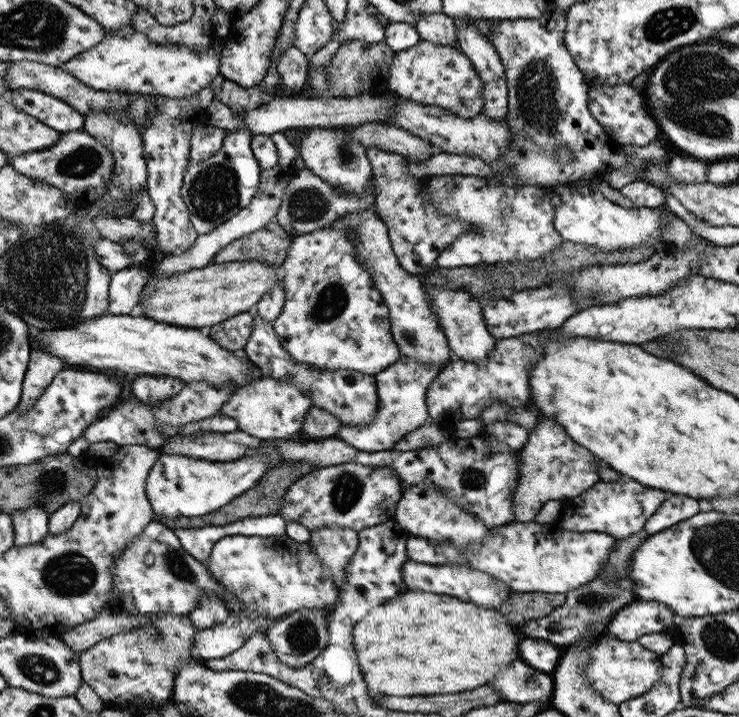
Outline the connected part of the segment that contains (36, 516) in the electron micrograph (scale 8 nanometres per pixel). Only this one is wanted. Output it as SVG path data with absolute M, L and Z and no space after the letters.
M40 507L15 511L12 515L14 546L24 547L40 543L48 533L50 515Z

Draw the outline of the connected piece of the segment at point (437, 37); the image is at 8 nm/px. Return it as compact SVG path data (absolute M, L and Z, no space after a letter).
M446 14L423 15L416 22L416 31L418 31L418 35L422 40L438 43L439 45L448 45L452 48L460 48L457 44L454 21Z

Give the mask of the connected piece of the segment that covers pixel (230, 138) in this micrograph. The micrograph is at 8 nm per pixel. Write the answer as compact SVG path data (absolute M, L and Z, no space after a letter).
M236 130L225 134L222 148L209 159L187 162L184 172L181 197L188 208L192 226L199 235L208 234L213 228L220 226L232 218L242 208L248 206L257 193L262 169L257 163L251 149L253 135L248 130Z

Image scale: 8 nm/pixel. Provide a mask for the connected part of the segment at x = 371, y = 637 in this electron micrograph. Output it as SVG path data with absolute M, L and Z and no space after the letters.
M406 592L406 594L398 594L392 600L384 602L382 606L372 608L354 628L354 648L356 648L356 656L358 656L358 664L362 668L364 680L368 684L368 692L374 696L378 694L388 694L388 696L432 696L432 694L456 694L456 692L464 692L464 690L472 690L478 688L482 684L488 684L494 680L496 672L500 668L504 668L508 662L516 660L519 656L519 643L518 632L516 628L496 610L484 610L484 606L476 606L470 602L462 602L458 598L450 598L445 594L416 594L416 592Z

